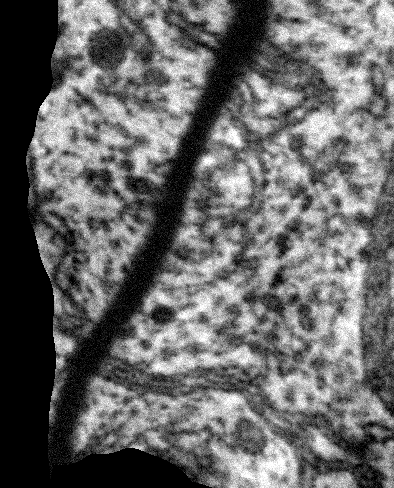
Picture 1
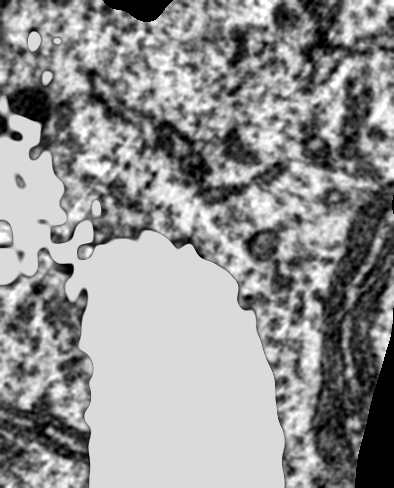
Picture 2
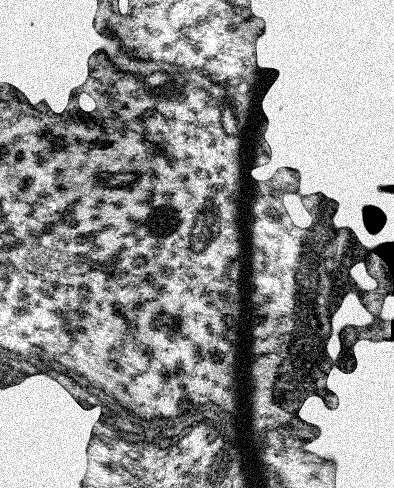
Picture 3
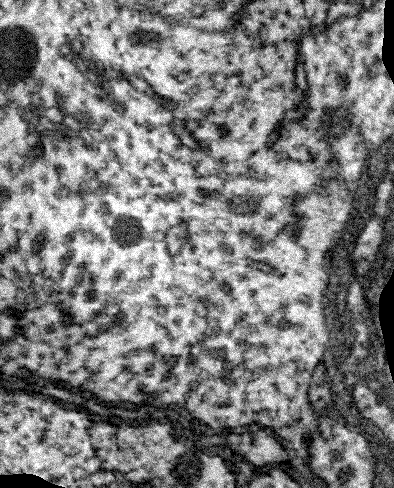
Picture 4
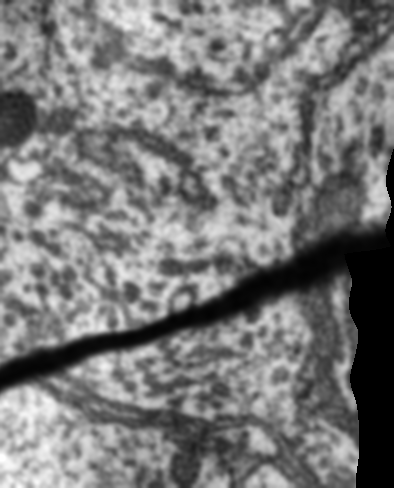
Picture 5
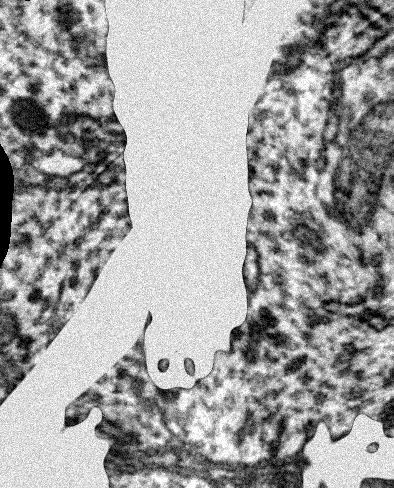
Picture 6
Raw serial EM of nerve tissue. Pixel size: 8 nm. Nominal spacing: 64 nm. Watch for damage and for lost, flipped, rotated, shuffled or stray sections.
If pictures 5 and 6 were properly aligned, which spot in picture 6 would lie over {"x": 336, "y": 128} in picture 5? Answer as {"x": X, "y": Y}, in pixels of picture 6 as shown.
{"x": 366, "y": 89}

